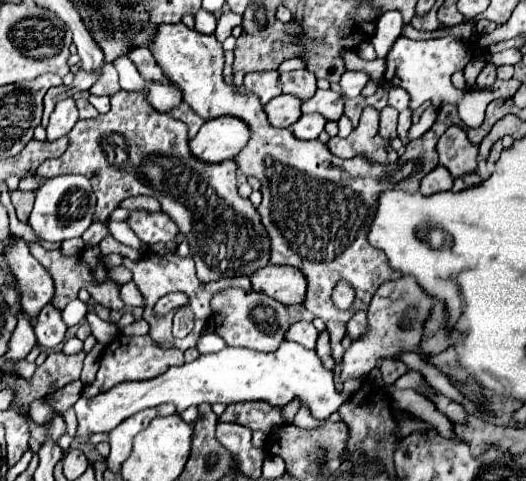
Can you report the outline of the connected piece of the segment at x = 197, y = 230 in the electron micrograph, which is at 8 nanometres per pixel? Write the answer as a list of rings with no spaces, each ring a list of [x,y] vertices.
[[[120,90],[112,96],[110,112],[94,120],[78,120],[68,134],[68,150],[60,158],[40,164],[36,176],[86,176],[98,198],[94,222],[108,220],[120,202],[130,196],[154,196],[186,236],[196,262],[196,274],[202,282],[252,276],[270,260],[270,236],[252,202],[240,198],[236,190],[236,162],[228,160],[216,166],[196,162],[188,154],[186,124],[154,110],[146,94],[148,90]]]

